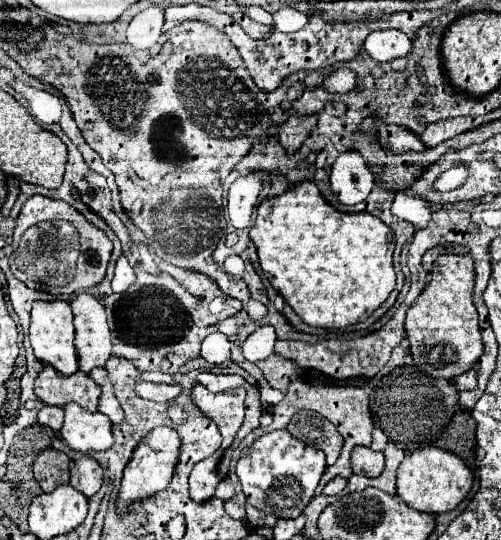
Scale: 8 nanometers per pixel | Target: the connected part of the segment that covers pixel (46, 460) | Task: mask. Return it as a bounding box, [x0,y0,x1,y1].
[33,448,71,492]

